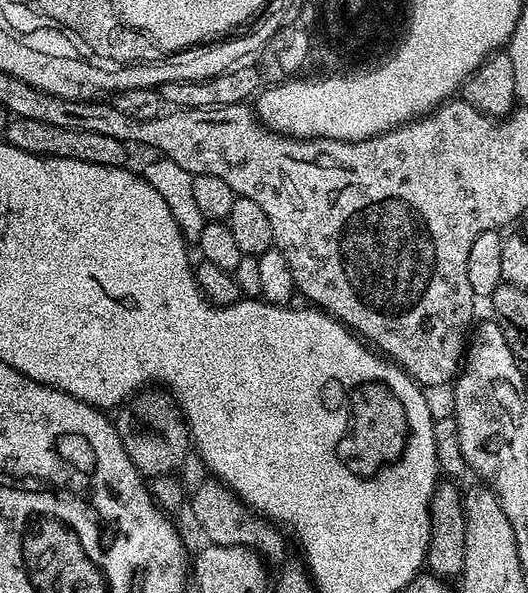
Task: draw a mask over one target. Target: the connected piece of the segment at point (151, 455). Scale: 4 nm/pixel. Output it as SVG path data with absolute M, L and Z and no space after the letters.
M154 390L139 391L116 411L116 426L124 453L132 457L132 465L136 465L136 469L146 477L175 474L192 449L190 428L182 416L182 410L165 390Z

